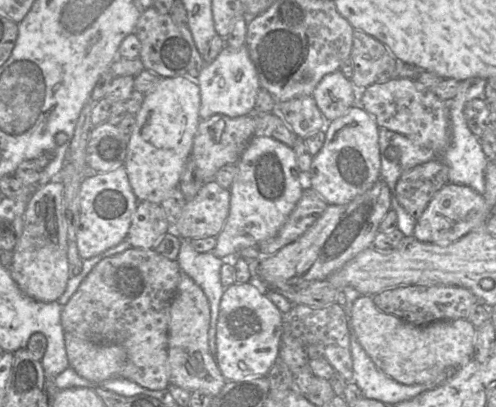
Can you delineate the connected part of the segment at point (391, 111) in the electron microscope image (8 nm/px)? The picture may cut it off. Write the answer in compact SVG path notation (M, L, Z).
M392 78L377 81L360 92L358 102L376 121L378 127L400 133L415 144L441 154L449 145L449 104L416 79Z

